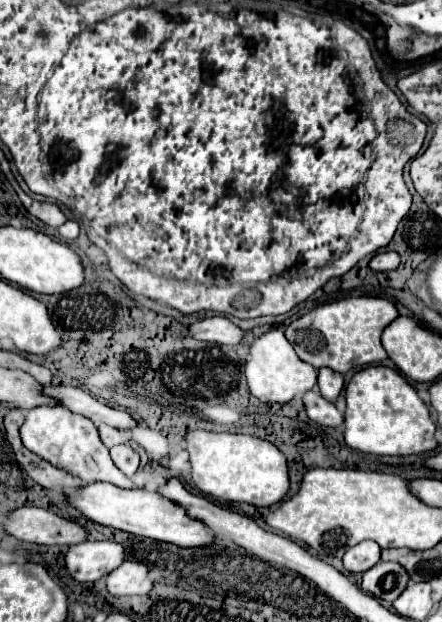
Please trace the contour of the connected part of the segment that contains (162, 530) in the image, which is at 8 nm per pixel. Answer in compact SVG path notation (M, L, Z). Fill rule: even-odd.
M93 482L85 484L81 490L73 492L69 496L69 502L85 514L89 520L111 526L129 534L145 536L157 542L169 542L179 548L207 548L215 542L213 532L197 518L191 518L185 508L177 506L175 502L163 498L157 492L147 492L147 490L125 490L117 488L107 482Z

